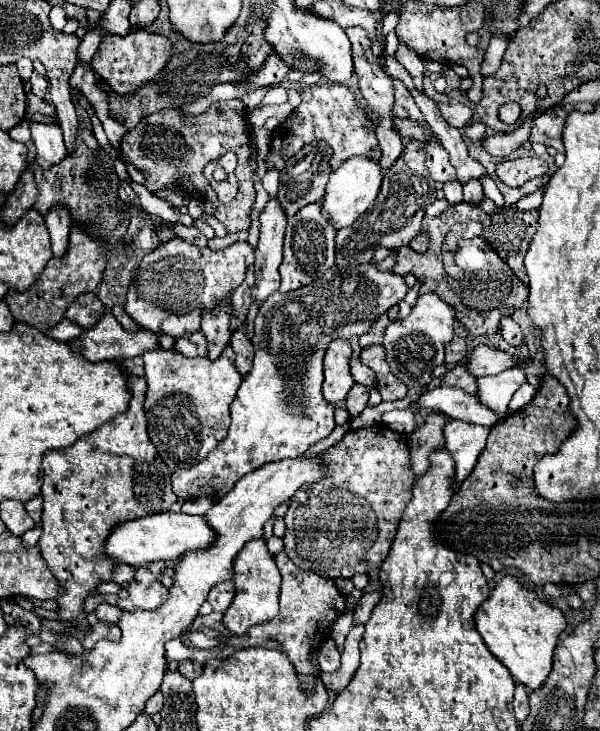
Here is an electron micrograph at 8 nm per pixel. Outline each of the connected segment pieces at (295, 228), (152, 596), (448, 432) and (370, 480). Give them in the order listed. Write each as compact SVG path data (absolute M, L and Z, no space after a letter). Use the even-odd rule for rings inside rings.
M308 204L304 206L296 216L288 218L288 228L286 228L286 238L284 238L284 260L280 264L280 292L292 292L298 290L312 280L320 278L328 268L334 266L334 236L336 230L332 224L328 224L326 218L322 218L322 206Z
M140 566L136 568L134 580L128 584L128 598L118 598L118 606L122 610L130 610L130 608L144 608L144 610L154 610L158 608L164 600L168 598L168 588L162 586L162 582L158 578L154 578L154 574Z
M450 420L444 428L446 448L456 462L456 484L464 482L486 448L488 428L464 420Z
M374 424L368 428L346 432L336 446L324 452L322 460L326 472L324 480L310 484L310 488L304 486L304 504L290 502L288 506L288 512L284 516L286 534L282 538L284 552L298 568L320 572L320 576L328 576L332 580L340 576L352 578L352 574L356 572L368 574L370 570L376 570L380 562L388 556L402 512L412 498L410 488L416 476L410 468L408 440L406 436L392 432L384 424Z

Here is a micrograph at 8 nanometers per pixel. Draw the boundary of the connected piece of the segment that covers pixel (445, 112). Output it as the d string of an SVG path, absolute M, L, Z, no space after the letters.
M452 102L452 104L438 104L438 108L440 108L444 120L446 120L450 126L456 126L456 128L460 128L460 130L466 128L466 126L472 122L472 116L474 116L474 112L472 112L468 106L456 104L456 102Z

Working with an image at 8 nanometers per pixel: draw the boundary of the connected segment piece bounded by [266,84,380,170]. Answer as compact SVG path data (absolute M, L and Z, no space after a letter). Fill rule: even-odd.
M314 84L300 90L302 102L294 112L272 132L270 150L266 156L266 168L268 170L282 170L286 160L292 158L300 148L304 148L310 142L322 140L332 148L330 168L336 170L344 160L362 154L370 160L380 158L380 148L374 134L374 124L368 120L368 116L362 112L362 108L356 104L354 94L342 86L342 84Z

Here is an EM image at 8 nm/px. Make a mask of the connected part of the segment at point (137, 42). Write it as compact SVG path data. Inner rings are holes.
M130 30L126 36L106 34L90 62L90 68L102 82L110 86L112 92L118 96L132 96L144 84L150 84L158 78L164 64L168 64L168 56L172 56L172 44L168 44L166 36L146 30Z

